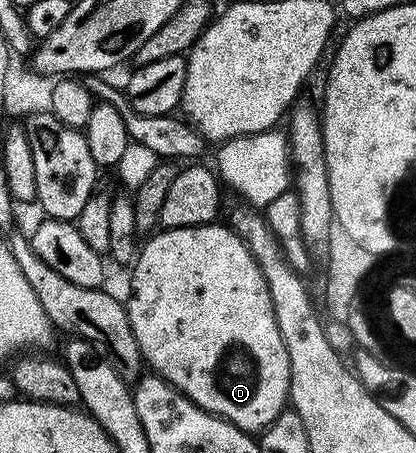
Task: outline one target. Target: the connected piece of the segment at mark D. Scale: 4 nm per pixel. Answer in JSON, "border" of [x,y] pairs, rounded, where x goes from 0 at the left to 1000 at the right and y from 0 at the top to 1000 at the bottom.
{"border":[[[512,492],[507,497],[469,497],[466,501],[438,501],[435,506],[394,506],[392,510],[375,510],[363,517],[365,523],[356,534],[339,539],[332,550],[332,565],[315,587],[317,600],[317,649],[303,656],[303,680],[308,687],[308,702],[313,704],[313,722],[322,731],[322,748],[337,768],[337,786],[351,799],[353,812],[368,823],[382,823],[397,841],[404,841],[418,857],[430,859],[435,868],[445,868],[459,885],[476,898],[486,898],[500,912],[512,912],[517,921],[543,925],[563,943],[572,943],[587,956],[608,960],[623,958],[627,951],[644,945],[659,934],[659,925],[668,925],[668,916],[683,909],[688,896],[695,892],[697,879],[692,874],[692,857],[697,854],[697,792],[688,775],[688,757],[678,757],[678,731],[668,731],[668,704],[659,695],[659,678],[649,660],[649,642],[639,634],[639,616],[630,607],[630,598],[620,589],[620,581],[611,572],[611,563],[601,563],[601,554],[591,545],[591,536],[575,523],[565,510],[546,494],[529,497],[531,492]]]}

